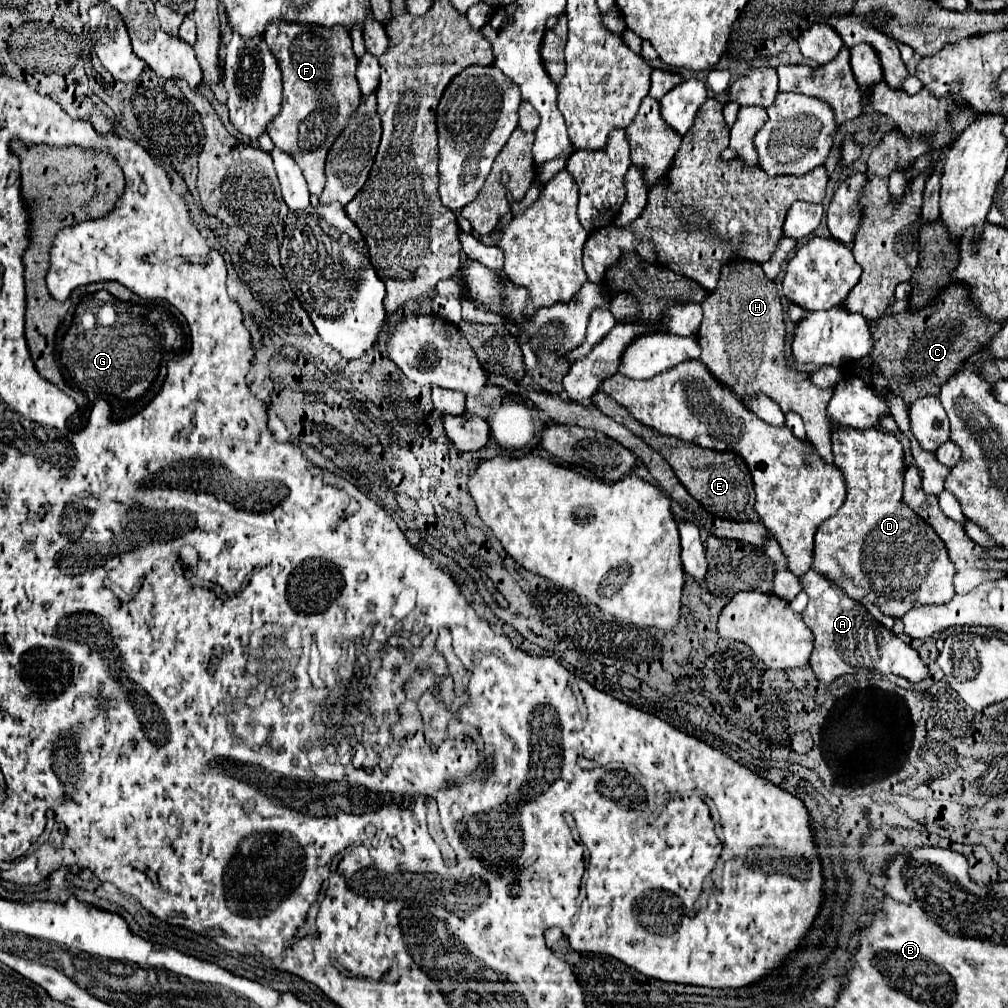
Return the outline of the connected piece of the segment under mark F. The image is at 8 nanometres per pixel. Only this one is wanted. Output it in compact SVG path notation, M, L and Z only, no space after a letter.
M270 22L262 36L278 58L284 76L282 110L266 132L276 148L296 160L304 172L310 194L318 196L324 190L326 154L362 98L354 74L358 58L352 52L350 34L344 26L322 28L298 22Z

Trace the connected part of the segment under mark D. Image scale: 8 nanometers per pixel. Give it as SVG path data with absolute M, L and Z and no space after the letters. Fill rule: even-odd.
M838 428L832 432L832 452L846 482L846 500L838 514L822 522L816 532L814 570L840 586L850 598L870 600L894 618L916 606L950 602L956 570L938 534L902 500L906 464L896 436L874 428ZM918 548L934 548L924 564ZM906 566L912 568L906 570Z

